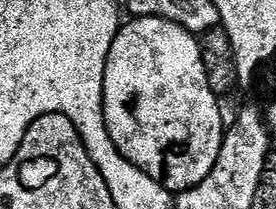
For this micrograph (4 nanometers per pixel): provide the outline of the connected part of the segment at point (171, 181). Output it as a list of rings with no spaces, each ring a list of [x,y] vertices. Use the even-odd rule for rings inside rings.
[[[133,17],[128,21],[122,22],[121,29],[118,31],[115,41],[111,45],[111,53],[105,62],[105,80],[103,81],[103,106],[105,107],[105,124],[107,133],[111,141],[117,146],[117,150],[131,165],[137,166],[139,170],[158,182],[172,193],[190,191],[195,185],[199,185],[215,169],[215,161],[219,161],[219,149],[225,140],[227,130],[227,119],[221,116],[219,96],[211,91],[208,84],[207,69],[204,68],[203,53],[198,36],[192,31],[188,31],[183,25],[175,21],[167,21],[163,17],[143,17],[142,19]]]

